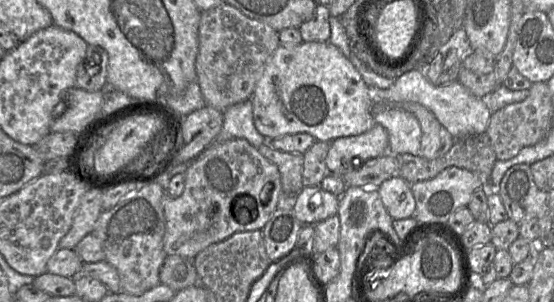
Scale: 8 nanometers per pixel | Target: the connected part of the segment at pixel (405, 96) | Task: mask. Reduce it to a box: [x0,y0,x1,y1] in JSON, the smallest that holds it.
[371,70,492,138]

